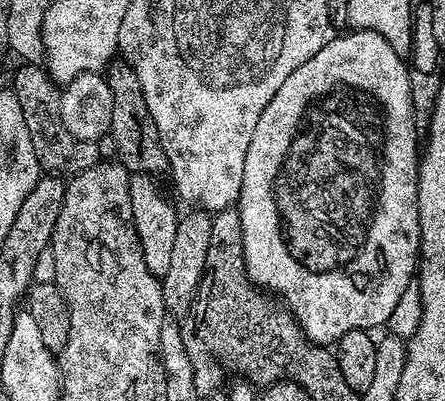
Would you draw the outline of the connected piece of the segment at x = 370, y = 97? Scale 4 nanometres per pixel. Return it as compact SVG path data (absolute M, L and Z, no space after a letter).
M351 29L350 34L342 34L331 37L325 44L324 48L320 48L320 52L316 52L316 56L312 56L312 60L304 60L304 64L300 64L300 68L296 68L296 72L292 72L292 76L288 76L288 80L284 80L284 84L280 84L276 96L272 96L272 100L268 100L268 108L264 108L264 112L260 112L260 120L256 120L256 128L252 132L252 144L248 144L248 156L244 156L244 180L240 188L240 196L236 203L236 209L240 216L240 232L242 233L242 243L244 244L244 264L246 271L254 285L277 296L289 308L290 313L294 315L294 319L301 326L306 337L312 342L318 343L320 346L330 346L337 344L349 330L368 330L373 331L374 326L385 327L392 316L392 308L396 308L396 303L400 300L400 295L404 293L404 288L408 288L408 284L415 281L416 271L418 268L420 248L420 212L418 211L418 164L420 161L420 131L414 123L414 109L412 108L412 92L408 92L408 66L404 61L403 55L397 54L390 44L382 36L372 32L371 30Z

